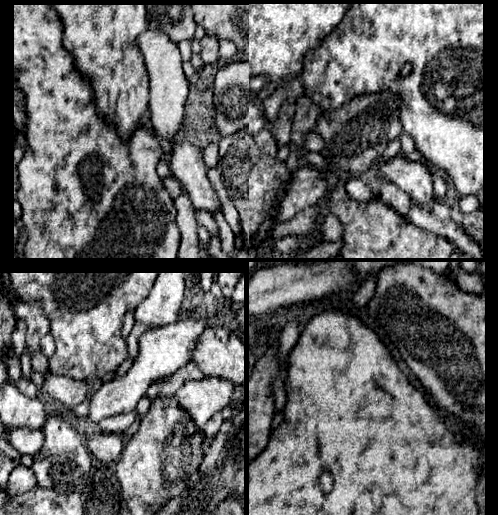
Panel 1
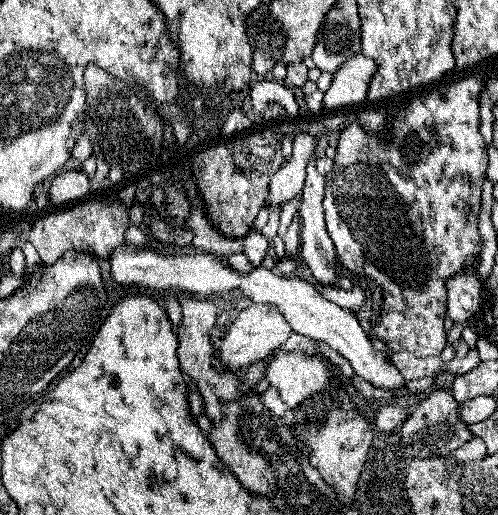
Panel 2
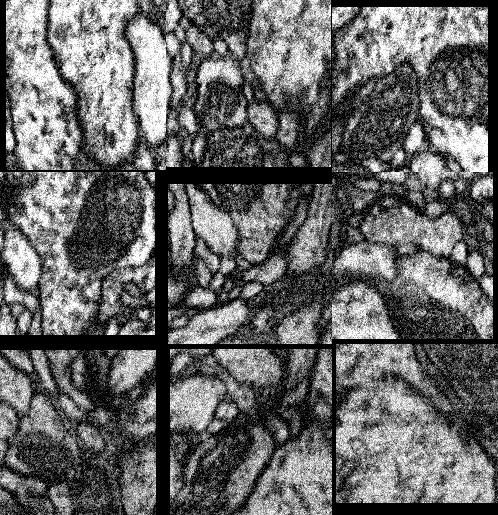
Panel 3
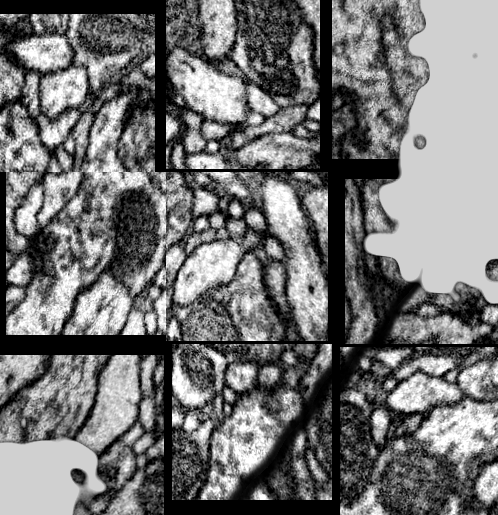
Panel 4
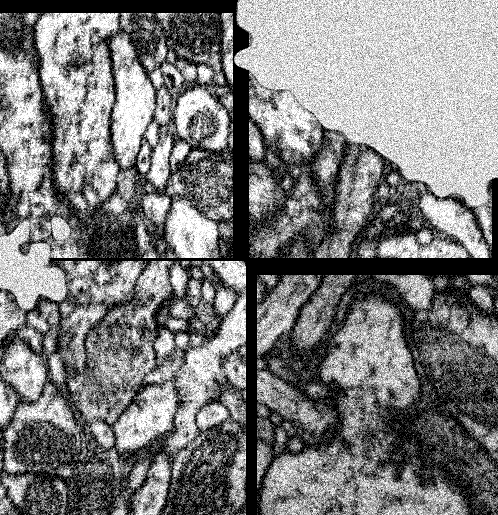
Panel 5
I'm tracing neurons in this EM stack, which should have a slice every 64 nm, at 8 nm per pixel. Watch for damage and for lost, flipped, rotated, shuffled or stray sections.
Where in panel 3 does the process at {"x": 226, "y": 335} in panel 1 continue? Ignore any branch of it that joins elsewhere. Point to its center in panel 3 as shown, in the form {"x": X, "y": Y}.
{"x": 246, "y": 358}

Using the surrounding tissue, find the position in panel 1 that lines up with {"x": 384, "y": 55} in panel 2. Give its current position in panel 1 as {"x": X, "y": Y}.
{"x": 125, "y": 32}

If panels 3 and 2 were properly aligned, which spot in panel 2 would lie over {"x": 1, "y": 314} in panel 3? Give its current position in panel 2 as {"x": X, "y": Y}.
{"x": 483, "y": 336}

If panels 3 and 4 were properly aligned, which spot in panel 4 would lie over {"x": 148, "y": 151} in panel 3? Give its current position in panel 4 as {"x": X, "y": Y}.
{"x": 134, "y": 308}

